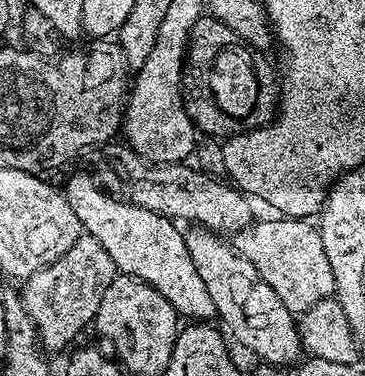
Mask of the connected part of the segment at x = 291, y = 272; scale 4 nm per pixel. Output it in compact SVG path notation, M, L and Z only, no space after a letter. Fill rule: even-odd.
M273 218L277 219L257 221L251 229L236 232L235 246L255 269L259 269L259 277L279 293L279 301L283 301L289 311L303 313L311 309L311 305L330 298L335 291L335 277L323 249L323 237L314 224L313 227L309 224L312 222L308 218Z

